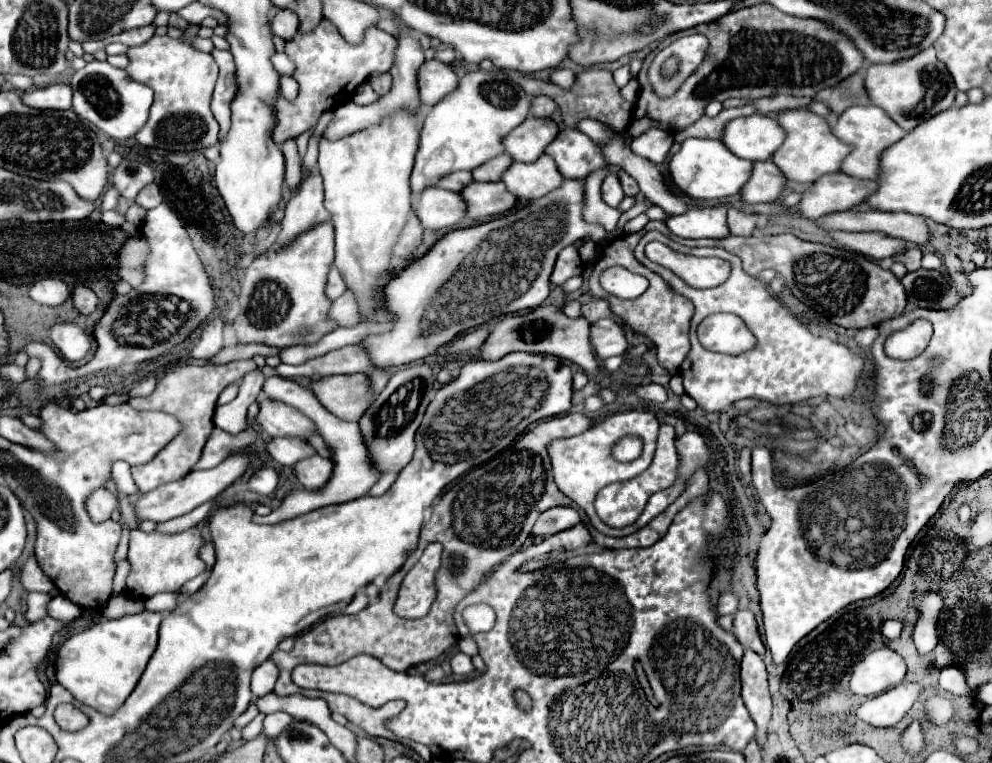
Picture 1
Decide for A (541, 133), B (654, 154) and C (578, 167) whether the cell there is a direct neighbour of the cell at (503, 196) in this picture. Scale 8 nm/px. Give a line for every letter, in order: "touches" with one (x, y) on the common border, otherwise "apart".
A: apart
B: apart
C: apart

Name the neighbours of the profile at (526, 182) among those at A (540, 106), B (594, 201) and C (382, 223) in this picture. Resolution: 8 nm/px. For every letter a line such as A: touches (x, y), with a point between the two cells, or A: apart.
A: apart
B: apart
C: apart

